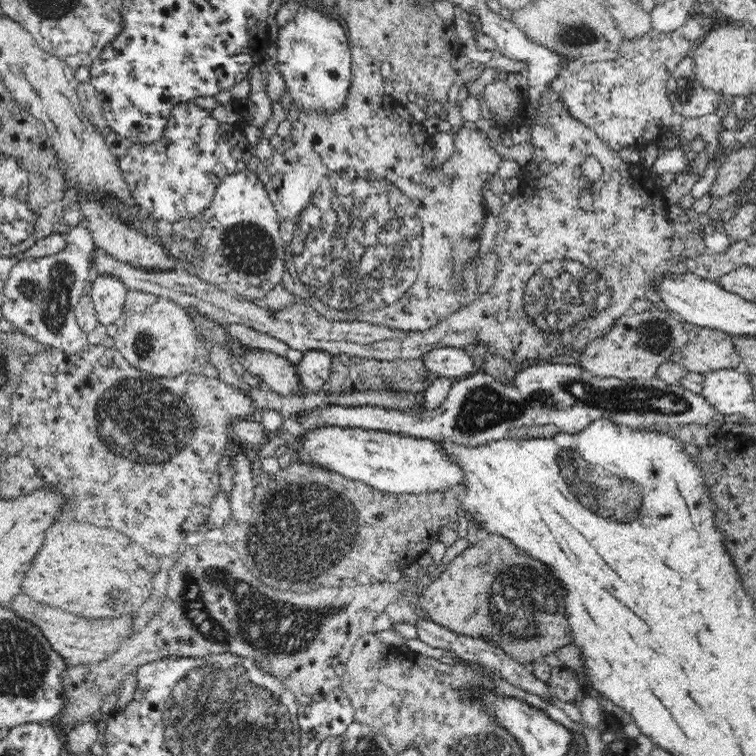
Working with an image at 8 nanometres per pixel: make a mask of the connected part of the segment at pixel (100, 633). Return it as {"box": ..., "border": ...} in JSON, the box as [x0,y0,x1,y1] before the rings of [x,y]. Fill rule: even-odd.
{"box":[6,594,130,667],"border":[[[20,594],[12,602],[8,602],[6,608],[12,610],[18,618],[34,624],[44,634],[47,643],[63,660],[64,665],[71,667],[90,663],[99,664],[102,660],[111,656],[124,642],[124,637],[130,632],[130,614],[118,618],[84,620],[84,617],[70,616],[70,612],[62,612],[60,608],[32,604],[32,600],[28,600],[28,596],[24,596],[24,594]]]}

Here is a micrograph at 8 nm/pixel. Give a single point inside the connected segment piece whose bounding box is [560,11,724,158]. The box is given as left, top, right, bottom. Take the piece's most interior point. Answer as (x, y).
(625, 101)

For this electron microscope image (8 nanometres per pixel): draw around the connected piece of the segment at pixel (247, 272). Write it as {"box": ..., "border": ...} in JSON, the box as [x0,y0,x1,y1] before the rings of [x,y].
{"box":[187,169,288,303],"border":[[[246,169],[226,175],[200,219],[202,234],[197,240],[206,254],[194,266],[190,264],[187,272],[227,293],[261,303],[266,293],[282,281],[288,248],[281,239],[274,203],[257,173]]]}

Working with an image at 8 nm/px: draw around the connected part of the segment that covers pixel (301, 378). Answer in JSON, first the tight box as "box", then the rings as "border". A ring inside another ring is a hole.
{"box":[295,350,332,394],"border":[[[319,350],[303,353],[300,362],[295,366],[295,375],[304,390],[302,394],[314,394],[324,390],[323,385],[331,374],[332,357],[331,354]]]}

